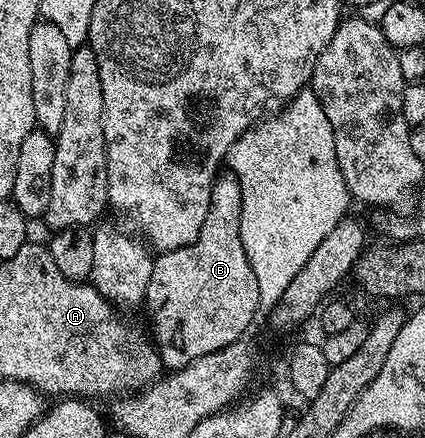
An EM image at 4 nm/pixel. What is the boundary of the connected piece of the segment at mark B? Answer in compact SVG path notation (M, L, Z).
M230 171L219 174L218 187L213 188L210 211L202 231L194 243L186 247L160 253L153 260L150 287L146 298L146 310L152 316L151 336L160 353L160 363L165 370L181 369L210 351L218 351L230 343L241 340L252 325L256 313L261 312L258 299L258 279L254 279L254 267L246 259L246 247L242 247L242 187Z

